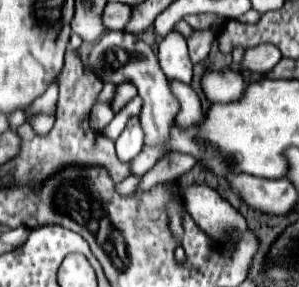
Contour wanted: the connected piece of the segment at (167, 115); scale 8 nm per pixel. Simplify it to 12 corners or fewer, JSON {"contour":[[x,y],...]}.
{"contour":[[106,32],[88,66],[142,98],[144,146],[164,146],[178,114],[154,50]]}

